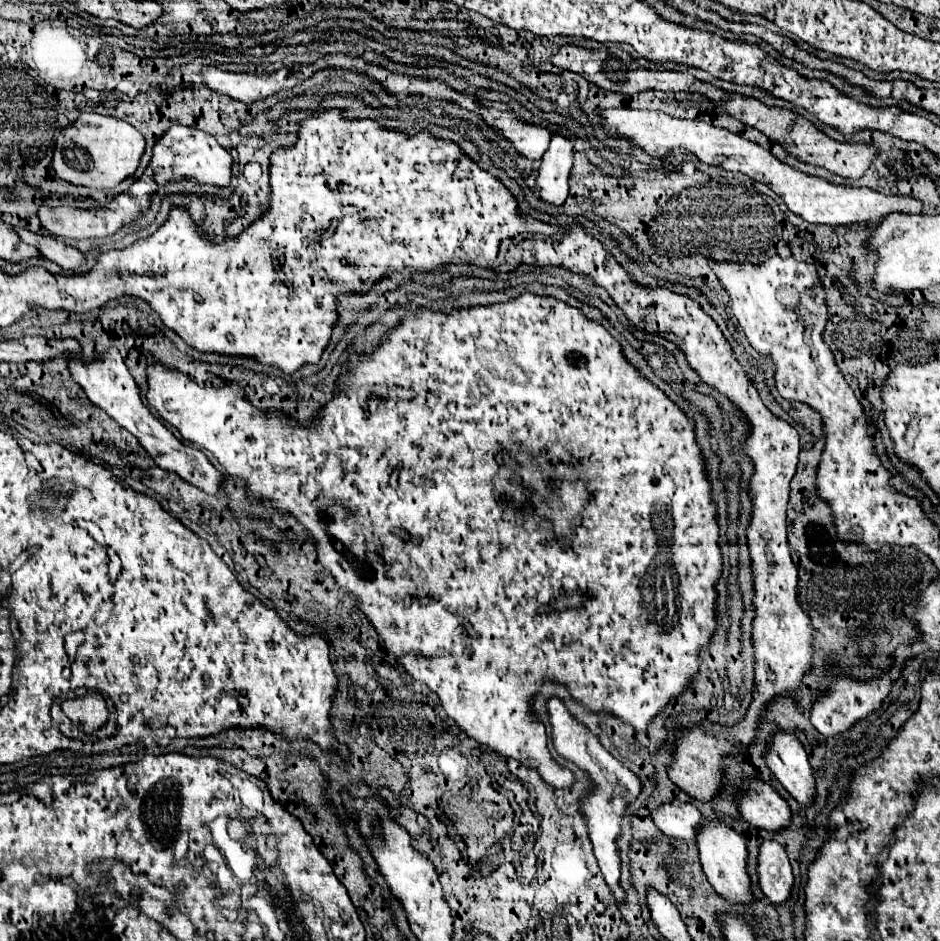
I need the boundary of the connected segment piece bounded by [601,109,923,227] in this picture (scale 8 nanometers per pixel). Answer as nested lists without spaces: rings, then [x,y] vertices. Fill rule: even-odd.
[[[607,109],[601,113],[605,127],[611,133],[629,137],[635,145],[643,147],[651,157],[667,157],[671,151],[685,151],[699,157],[699,161],[709,165],[719,165],[729,171],[741,171],[749,175],[751,179],[769,185],[789,207],[791,213],[801,215],[807,223],[817,225],[847,225],[847,223],[861,223],[861,221],[873,221],[877,217],[883,217],[893,211],[903,213],[921,213],[923,205],[915,197],[897,197],[897,195],[885,195],[877,193],[869,187],[851,187],[851,185],[839,185],[825,181],[821,177],[813,177],[807,173],[801,173],[787,163],[779,161],[771,155],[771,151],[763,149],[761,145],[755,145],[747,141],[741,135],[735,135],[727,129],[719,129],[715,125],[709,125],[705,121],[683,121],[669,117],[659,111],[635,111],[635,109]]]

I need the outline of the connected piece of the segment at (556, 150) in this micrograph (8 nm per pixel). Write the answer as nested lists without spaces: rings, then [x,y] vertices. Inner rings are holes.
[[[555,133],[551,145],[543,155],[543,163],[537,175],[537,187],[543,201],[561,205],[567,199],[567,183],[575,161],[573,141]]]

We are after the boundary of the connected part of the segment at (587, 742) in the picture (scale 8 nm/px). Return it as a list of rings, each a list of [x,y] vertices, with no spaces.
[[[553,697],[549,701],[549,709],[551,709],[551,723],[553,723],[553,743],[555,749],[565,757],[571,759],[573,763],[577,763],[581,769],[585,769],[591,779],[595,781],[595,791],[583,799],[581,803],[581,811],[587,817],[587,827],[589,827],[589,837],[593,843],[593,853],[599,861],[601,873],[607,881],[607,885],[611,887],[617,905],[625,903],[625,891],[619,887],[621,881],[621,851],[617,847],[617,839],[621,835],[621,821],[623,815],[627,811],[627,807],[639,797],[639,793],[643,791],[643,783],[641,779],[629,771],[627,767],[623,767],[615,757],[611,757],[603,745],[599,743],[599,739],[595,735],[591,735],[583,725],[579,725],[569,713],[567,707]]]

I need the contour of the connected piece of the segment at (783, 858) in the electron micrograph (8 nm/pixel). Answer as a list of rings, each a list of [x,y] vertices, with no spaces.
[[[763,841],[759,847],[759,887],[773,905],[791,899],[793,869],[785,849],[775,841]]]

